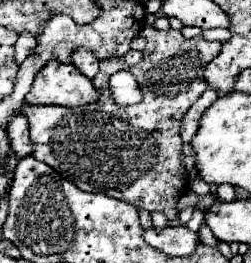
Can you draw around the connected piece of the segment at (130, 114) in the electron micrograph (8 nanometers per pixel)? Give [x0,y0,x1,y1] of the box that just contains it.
[21,24,219,221]

